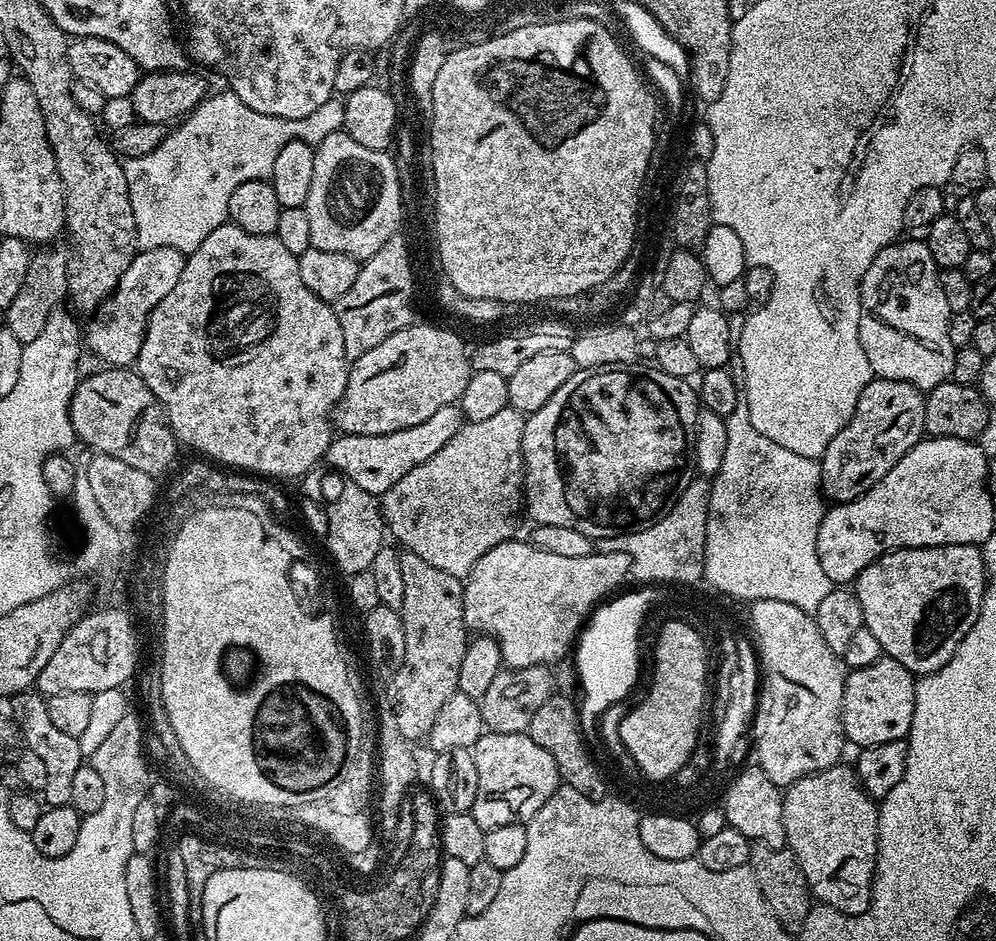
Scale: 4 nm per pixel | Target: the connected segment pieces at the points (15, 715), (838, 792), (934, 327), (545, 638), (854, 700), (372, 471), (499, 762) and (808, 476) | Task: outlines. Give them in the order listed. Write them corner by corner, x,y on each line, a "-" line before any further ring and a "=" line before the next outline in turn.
29,690
27,692
19,692
16,696
11,697
10,715
16,722
19,735
24,736
27,751
38,754
38,758
42,758
42,762
46,765
46,786
42,793
42,800
45,805
57,808
63,804
71,804
72,799
72,780
74,774
78,771
78,766
85,763
85,756
80,749
80,741
75,736
65,734
63,730
58,730
58,726
54,726
54,721
50,718
50,710
48,709
48,701
41,696
39,691
=
835,764
787,785
783,789
782,826
786,830
786,847
794,854
813,897
823,907
836,908
848,916
861,916
872,904
878,842
878,804
860,785
855,767
848,765
847,768
846,764
=
907,238
885,246
878,258
874,258
870,270
866,270
860,284
858,338
862,342
862,350
866,350
866,358
870,358
873,373
879,379
910,382
927,394
931,388
951,377
957,348
950,342
948,320
953,312
950,306
946,306
946,297
942,294
940,285
940,273
941,269
937,268
927,243
=
513,538
494,546
494,550
482,554
474,570
470,570
463,581
464,624
473,633
493,636
497,640
508,668
539,664
552,666
555,660
573,651
586,621
597,605
611,597
624,579
629,579
632,563
626,554
602,554
595,550
586,558
562,558
559,554
546,554
546,550
536,548
527,539
520,539
=
881,656
878,662
874,662
871,666
862,666
861,668
851,669
844,678
844,697
842,698
842,710
840,717
844,719
844,735
849,745
856,744
860,748
869,748
875,744
882,742
894,742
895,740
904,740
907,737
912,719
914,718
914,694
916,693
917,677
910,671
906,670
906,666
902,666
902,662
898,662
889,656
=
454,403
442,406
442,410
430,414
426,422
418,422
418,426
410,426
406,430
377,436
340,434
328,447
326,464
329,469
339,472
350,482
362,486
362,490
379,497
386,490
390,490
390,486
394,486
394,482
398,482
402,474
410,474
414,466
438,454
438,450
442,450
442,446
446,446
446,442
450,442
450,438
454,438
454,434
458,434
458,430
465,423
464,411
459,403
=
485,731
470,751
474,758
474,767
478,770
478,794
474,798
471,814
474,822
478,822
478,826
486,830
494,826
524,824
531,820
532,815
542,810
544,803
561,787
562,781
558,766
554,766
554,758
550,758
550,754
546,754
546,750
542,750
542,746
538,746
538,742
534,742
534,738
530,738
527,732
498,734
=
747,407
735,408
726,417
726,454
722,457
722,470
711,477
708,489
708,510
712,520
708,525
708,575
720,588
735,592
740,596
770,596
774,602
790,602
790,606
798,606
803,612
815,613
818,602
826,598
833,588
833,582
826,578
822,570
822,562
818,562
818,526
826,511
826,500
820,491
820,462
814,458
806,458
802,454
794,454
794,450
786,450
786,446
778,446
778,442
766,438
766,434
758,434
748,417

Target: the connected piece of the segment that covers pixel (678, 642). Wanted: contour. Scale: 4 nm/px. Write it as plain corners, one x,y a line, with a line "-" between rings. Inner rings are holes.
668,624
668,627
664,628
664,633
660,639
660,651
657,652
657,663
652,670
653,682
646,688
645,696
641,698
640,704
638,700
638,703
626,714
626,718
622,719
621,741
625,743
626,750
630,752
630,757
633,758
633,765
639,771
649,772
652,776
666,776
680,764
681,760
684,760
688,754
688,749
692,747
692,740
696,732
697,712
700,712
700,697
703,691
703,649
700,648
700,640
697,639
691,628
685,628
683,624

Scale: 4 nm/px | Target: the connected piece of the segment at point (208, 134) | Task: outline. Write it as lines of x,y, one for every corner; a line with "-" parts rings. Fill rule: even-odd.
223,91
217,96
209,95
191,114
183,117
173,127
177,128
173,132
171,129
164,141
150,150
150,154
123,161
130,190
130,206
136,223
136,242
141,249
170,246
185,254
193,252
202,246
202,242
206,242
206,234
210,234
210,230
218,230
218,226
229,223
230,194
234,194
242,182
268,180
271,177
274,161
286,142
297,139
315,146
322,142
322,138
326,138
326,134
339,132
344,126
344,106
336,98
318,106
318,110
304,120
291,120
258,114
258,110
250,110
246,102
239,100
235,92

